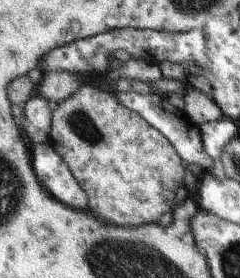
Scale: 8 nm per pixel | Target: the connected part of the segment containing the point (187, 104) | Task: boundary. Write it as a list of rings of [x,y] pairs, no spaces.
[[[187,84],[186,93],[179,99],[181,108],[191,117],[198,126],[205,122],[219,121],[224,118],[223,110],[212,96]]]

